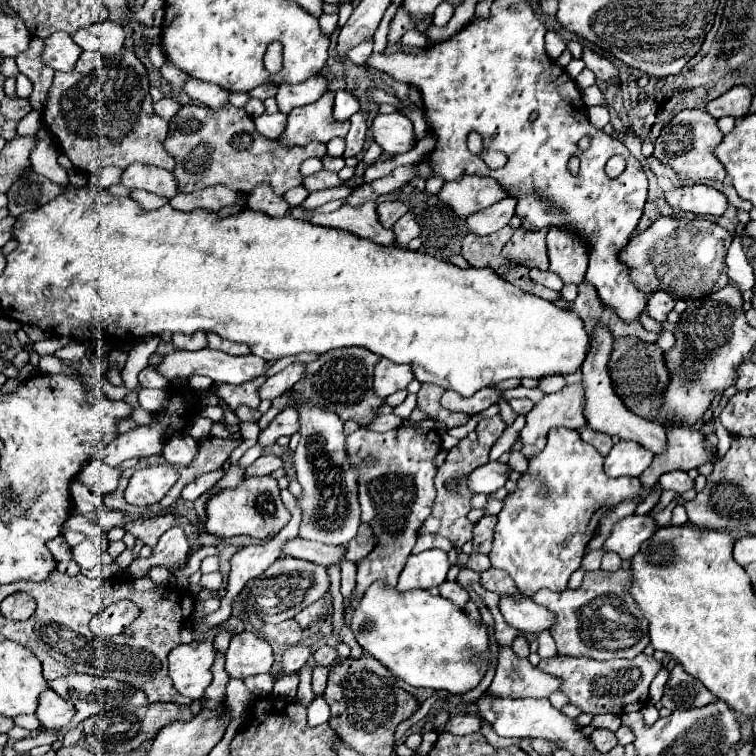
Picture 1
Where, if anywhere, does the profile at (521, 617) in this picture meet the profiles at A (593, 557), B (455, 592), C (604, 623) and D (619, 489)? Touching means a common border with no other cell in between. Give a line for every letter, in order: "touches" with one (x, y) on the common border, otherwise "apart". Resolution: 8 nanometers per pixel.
A: apart
B: apart
C: touches (545, 608)
D: touches (524, 594)

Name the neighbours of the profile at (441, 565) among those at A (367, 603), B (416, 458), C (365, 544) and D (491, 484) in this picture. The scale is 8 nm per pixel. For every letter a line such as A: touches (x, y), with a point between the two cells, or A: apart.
A: touches (410, 590)
B: touches (401, 570)
C: apart
D: apart

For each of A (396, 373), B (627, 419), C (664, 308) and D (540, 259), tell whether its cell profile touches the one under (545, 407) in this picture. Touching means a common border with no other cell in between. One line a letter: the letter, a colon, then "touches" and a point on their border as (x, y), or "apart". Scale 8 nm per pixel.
A: apart
B: touches (583, 404)
C: apart
D: apart

